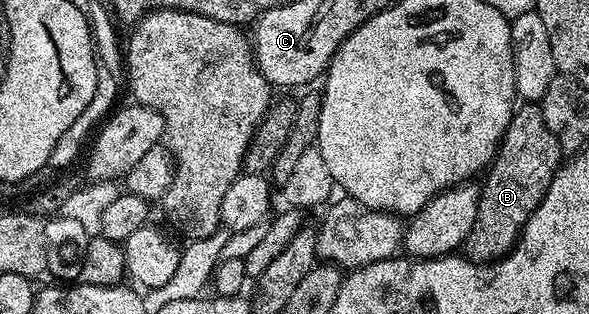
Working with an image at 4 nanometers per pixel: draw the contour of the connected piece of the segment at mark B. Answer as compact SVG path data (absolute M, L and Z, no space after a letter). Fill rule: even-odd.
M524 102L516 106L509 129L486 172L487 180L481 183L477 221L473 221L473 229L465 244L466 258L474 263L494 263L514 247L529 217L541 205L564 155L557 137L553 137L549 125L545 125L538 103Z

